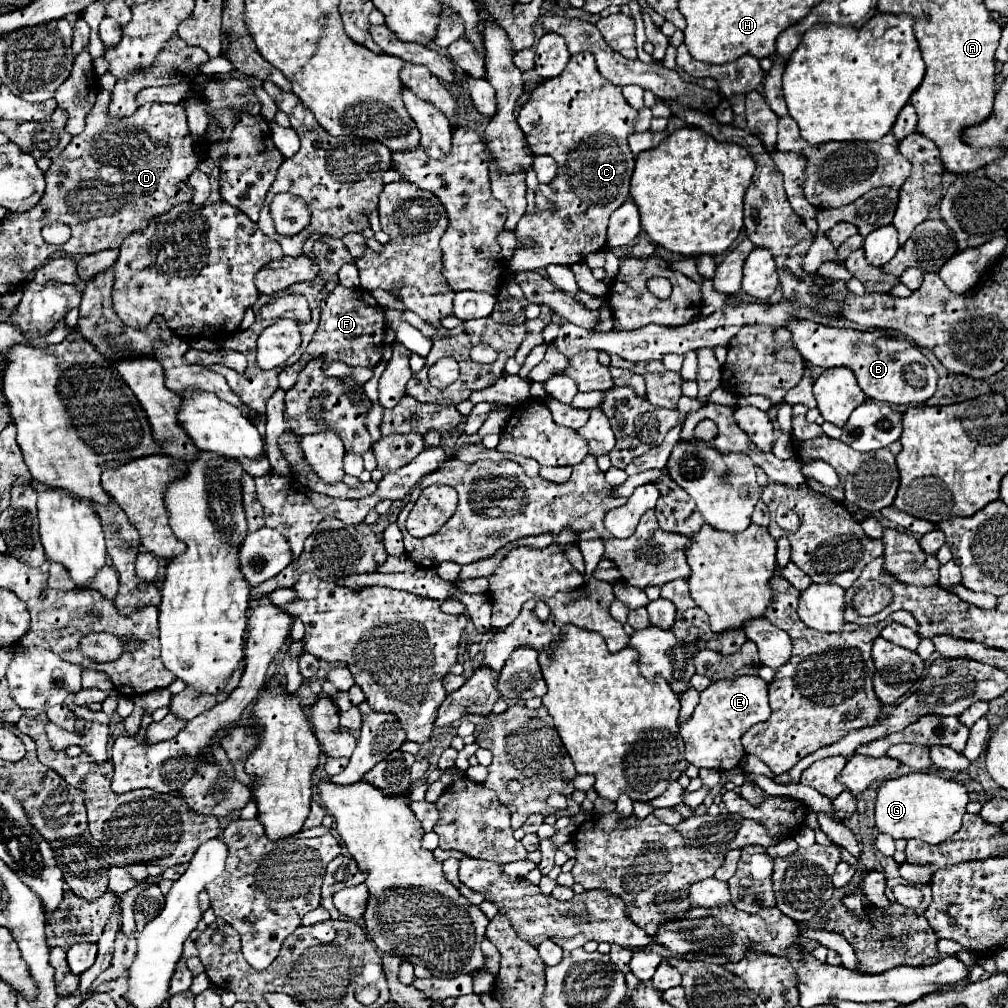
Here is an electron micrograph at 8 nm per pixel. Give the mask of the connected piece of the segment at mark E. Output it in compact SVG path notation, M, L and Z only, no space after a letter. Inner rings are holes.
M759 676L717 680L701 692L701 700L687 722L679 724L679 734L685 742L685 758L697 768L731 770L741 764L745 756L741 736L757 722L767 720L771 714L767 702L767 682Z

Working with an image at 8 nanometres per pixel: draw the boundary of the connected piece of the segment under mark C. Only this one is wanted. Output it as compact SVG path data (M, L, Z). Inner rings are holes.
M589 52L571 56L569 64L559 76L547 78L531 90L529 100L523 104L517 122L521 130L525 130L533 154L549 154L555 158L557 176L551 184L537 188L535 192L537 212L525 214L517 224L519 238L533 238L537 246L533 250L517 250L517 254L509 262L509 268L513 272L545 268L549 264L571 266L579 262L579 258L585 258L587 254L605 248L607 220L629 196L629 182L635 158L627 146L627 138L633 134L631 124L635 116L637 110L631 108L623 98L621 86L613 86L611 82L605 82L605 78L601 78L593 62L593 54ZM547 200L551 200L557 206L557 212L547 208Z

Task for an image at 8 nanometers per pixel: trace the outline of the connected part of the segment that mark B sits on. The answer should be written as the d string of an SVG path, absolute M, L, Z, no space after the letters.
M789 320L785 328L791 332L795 348L809 364L821 368L849 366L855 372L861 390L873 400L889 404L923 404L935 392L937 372L927 356L903 338L883 336L881 332L841 330L813 320Z

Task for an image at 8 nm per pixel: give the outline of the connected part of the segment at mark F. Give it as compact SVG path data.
M341 284L335 286L335 290L321 302L321 322L315 332L315 338L295 364L283 368L283 372L279 374L279 388L289 390L295 384L301 366L305 366L305 362L309 362L309 358L315 358L317 354L325 356L325 364L341 360L349 366L373 368L377 362L381 362L385 328L387 326L383 308L377 304L377 300L371 296L369 290L345 288Z

